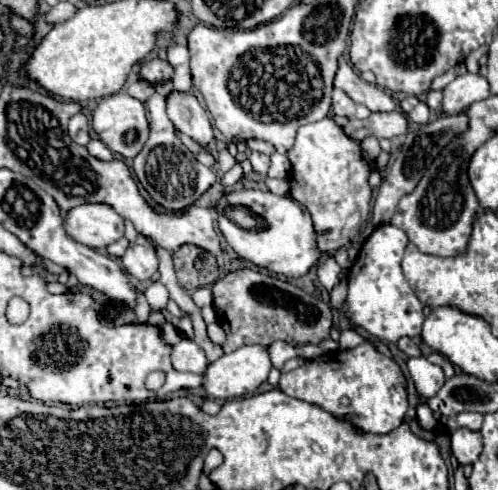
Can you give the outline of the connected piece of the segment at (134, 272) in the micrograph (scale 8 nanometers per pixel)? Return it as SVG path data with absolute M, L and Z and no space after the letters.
M132 243L122 257L122 265L138 281L148 281L158 271L156 251L146 243Z

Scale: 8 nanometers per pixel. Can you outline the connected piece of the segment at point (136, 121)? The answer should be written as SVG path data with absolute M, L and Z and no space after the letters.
M120 91L120 93L114 93L110 97L104 97L94 113L92 113L92 129L98 133L100 141L114 153L122 155L122 157L136 157L146 139L148 139L148 121L146 121L146 107L142 101L130 97L128 93Z

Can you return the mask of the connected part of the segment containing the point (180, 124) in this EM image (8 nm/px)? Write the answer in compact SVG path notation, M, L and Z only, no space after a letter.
M172 91L166 97L166 109L168 109L170 121L174 123L174 127L178 131L190 135L202 147L206 147L214 141L212 123L194 95Z

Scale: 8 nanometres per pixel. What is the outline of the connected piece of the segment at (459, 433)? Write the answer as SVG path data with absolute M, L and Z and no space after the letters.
M462 427L452 433L450 445L452 445L452 451L454 451L458 463L468 465L468 463L474 463L482 453L482 435L480 435L480 431Z

